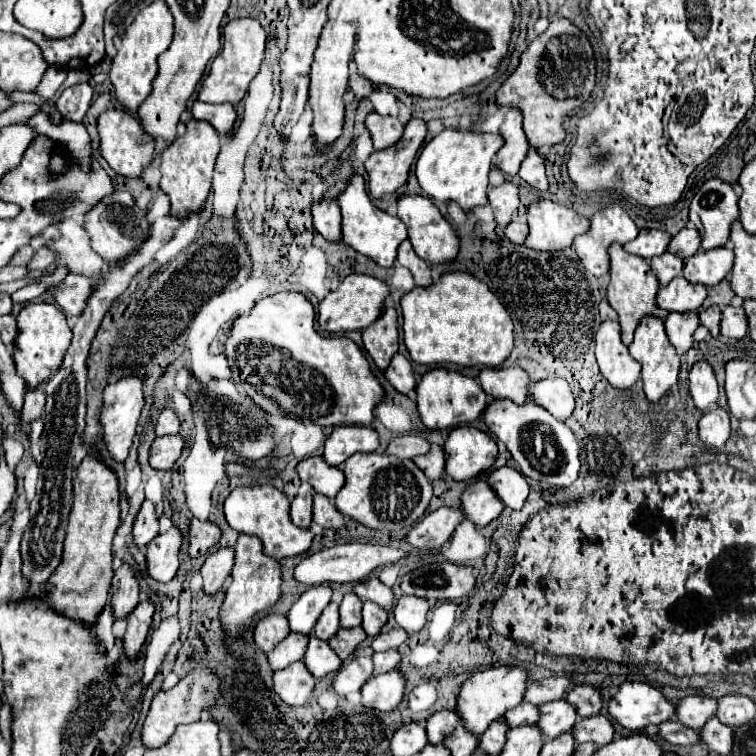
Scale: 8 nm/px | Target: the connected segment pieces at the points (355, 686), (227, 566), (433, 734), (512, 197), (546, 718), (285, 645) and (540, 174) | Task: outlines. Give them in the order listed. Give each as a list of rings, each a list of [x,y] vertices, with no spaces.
[[[354,657],[346,663],[346,667],[342,667],[336,673],[334,679],[334,691],[338,695],[348,695],[352,691],[360,691],[362,685],[366,683],[366,679],[372,677],[372,657]]]
[[[222,547],[210,553],[200,569],[200,575],[204,579],[204,591],[208,595],[214,595],[216,591],[220,591],[220,583],[224,587],[226,579],[230,577],[232,567],[234,567],[234,549],[232,547]]]
[[[438,711],[428,719],[426,731],[428,731],[428,741],[438,745],[442,743],[442,739],[446,739],[446,735],[450,735],[450,731],[454,731],[454,727],[460,723],[460,715],[456,711]]]
[[[504,181],[498,187],[490,187],[488,191],[488,203],[492,205],[496,223],[500,227],[506,227],[506,223],[512,221],[520,201],[518,201],[518,187],[510,181]]]
[[[558,699],[558,701],[550,701],[544,703],[540,707],[540,719],[538,719],[538,727],[542,729],[544,737],[558,737],[562,733],[572,731],[574,723],[576,723],[578,713],[574,711],[574,707],[570,703],[566,703],[566,699]]]
[[[290,633],[280,645],[274,647],[274,651],[268,653],[268,661],[270,667],[274,671],[284,669],[286,665],[300,661],[302,655],[306,653],[306,639],[310,639],[310,635],[298,635],[298,633]]]
[[[530,147],[526,159],[522,161],[520,173],[518,173],[526,183],[536,187],[538,191],[548,191],[548,179],[546,179],[546,169],[544,169],[544,157],[538,153],[538,149]]]

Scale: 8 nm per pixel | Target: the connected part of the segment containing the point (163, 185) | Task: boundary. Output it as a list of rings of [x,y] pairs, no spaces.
[[[188,119],[186,121],[186,133],[176,137],[160,155],[160,189],[166,191],[170,195],[172,201],[172,215],[174,217],[186,217],[192,215],[194,211],[198,211],[212,187],[212,169],[214,169],[214,161],[216,155],[220,151],[220,139],[218,133],[214,131],[214,127],[210,127],[210,123],[206,121],[198,121],[198,119]]]

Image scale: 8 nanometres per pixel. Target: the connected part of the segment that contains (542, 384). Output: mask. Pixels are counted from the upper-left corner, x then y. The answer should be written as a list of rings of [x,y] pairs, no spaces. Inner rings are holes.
[[[542,379],[530,383],[528,399],[550,411],[556,419],[570,417],[574,409],[574,397],[570,397],[570,387],[564,379]]]

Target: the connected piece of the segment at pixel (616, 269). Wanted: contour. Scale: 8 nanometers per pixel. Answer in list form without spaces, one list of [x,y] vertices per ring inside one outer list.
[[[620,243],[610,245],[610,283],[608,283],[608,303],[618,313],[620,325],[622,325],[622,341],[628,345],[634,337],[634,329],[638,321],[644,315],[656,315],[666,317],[668,313],[656,305],[656,291],[658,291],[658,279],[650,269],[650,263],[646,259],[638,259],[636,255],[630,255],[624,251]]]

